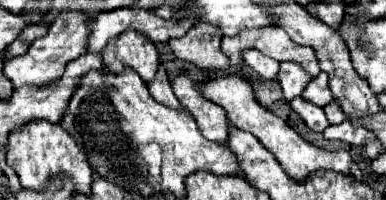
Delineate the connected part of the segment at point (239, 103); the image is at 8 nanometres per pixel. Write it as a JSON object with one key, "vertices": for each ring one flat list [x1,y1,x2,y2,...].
{"vertices":[[228,74,228,76,222,76,222,78,210,78,200,88,200,94,204,98,212,100,214,104,222,106,226,110,228,120,230,120,232,126,254,134,276,156,276,160,282,164,282,168,286,170,286,174,290,174,290,178,294,178,296,182,306,180,310,172,316,172,320,168,342,172,342,174,350,174,352,158,350,158,350,154,346,150,328,152,328,150,320,150,314,144,306,142,282,118,278,118,276,114,272,114,270,110,266,110,262,104,258,104,256,94,252,90,252,84,250,84,250,80,244,74]]}

